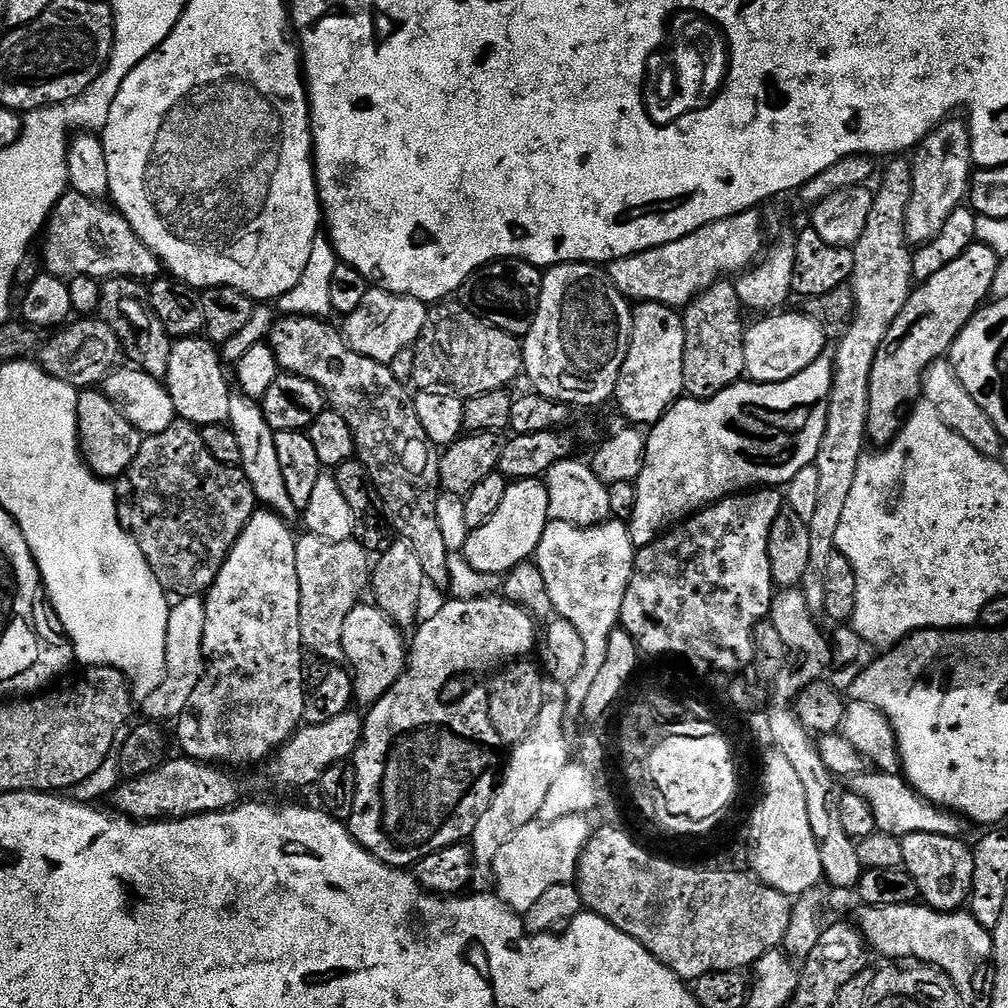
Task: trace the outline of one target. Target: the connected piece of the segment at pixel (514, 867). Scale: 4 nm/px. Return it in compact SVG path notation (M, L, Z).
M571 816L546 824L533 822L522 826L522 830L518 830L502 850L498 850L498 858L494 858L492 867L494 892L511 912L528 912L530 906L546 894L546 890L575 881L580 855L594 831L588 822L583 816Z

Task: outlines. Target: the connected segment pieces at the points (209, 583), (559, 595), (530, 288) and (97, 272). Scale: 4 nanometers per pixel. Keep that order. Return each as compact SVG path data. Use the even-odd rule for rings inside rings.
M187 422L171 424L169 428L162 430L162 434L144 436L142 446L138 450L138 458L134 458L132 465L124 471L124 475L120 477L118 483L115 485L115 489L116 509L118 510L121 526L132 535L134 542L138 542L142 554L150 566L150 570L158 578L158 582L164 588L165 593L171 594L176 598L182 596L204 596L208 589L214 586L214 582L218 578L222 566L228 560L232 547L238 542L238 538L250 522L250 518L258 511L256 495L246 478L243 468L231 468L222 462L218 462L218 458L214 458L214 454L210 454L210 450L206 450L206 442L202 442L200 428Z
M615 518L589 528L552 520L542 534L542 542L538 542L534 563L538 570L542 570L552 611L578 630L582 644L586 646L586 662L582 662L582 671L574 682L566 685L566 712L569 717L584 716L586 698L606 662L610 636L618 629L622 598L626 598L626 586L630 586L637 551L627 523Z
M509 258L485 264L464 283L458 296L466 308L486 323L512 336L523 338L528 335L530 326L534 326L543 281L544 272L535 264Z
M74 191L65 192L52 209L42 236L43 271L65 282L76 276L89 276L101 282L111 276L130 276L151 282L161 275L158 257L134 234L130 222L111 203L91 200Z

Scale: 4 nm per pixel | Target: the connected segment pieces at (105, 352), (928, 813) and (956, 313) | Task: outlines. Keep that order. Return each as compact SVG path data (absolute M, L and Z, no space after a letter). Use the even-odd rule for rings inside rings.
M76 318L65 323L38 349L39 371L50 374L70 387L83 390L103 385L104 379L122 364L122 349L114 330L99 318ZM57 335L57 336L56 336Z
M866 770L861 776L853 776L847 781L847 791L862 798L874 812L874 822L878 832L891 836L905 837L910 834L942 834L943 836L963 837L965 821L938 805L924 800L909 786L903 775L895 772L877 772Z
M974 242L950 266L934 274L934 278L913 287L902 314L894 318L870 380L870 414L868 415L868 440L876 446L887 446L904 429L910 409L921 399L924 375L935 360L943 360L952 351L952 344L972 317L989 299L994 286L994 274L1000 265L1000 255L988 244Z

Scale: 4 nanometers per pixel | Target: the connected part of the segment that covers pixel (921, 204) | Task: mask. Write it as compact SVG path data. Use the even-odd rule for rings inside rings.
M963 119L948 120L929 131L915 149L912 167L912 198L908 207L907 234L909 245L928 244L946 226L950 214L965 203L974 175L972 130Z

